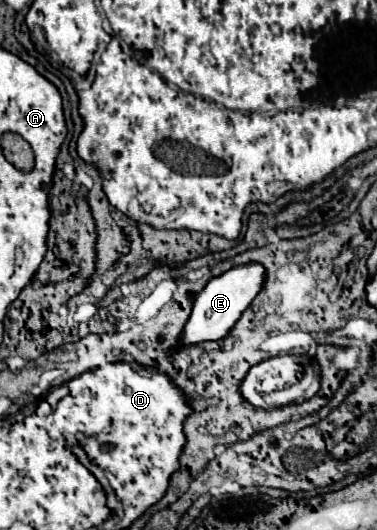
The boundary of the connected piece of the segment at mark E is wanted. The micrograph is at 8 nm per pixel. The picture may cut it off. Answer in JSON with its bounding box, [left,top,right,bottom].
[180,263,266,343]

